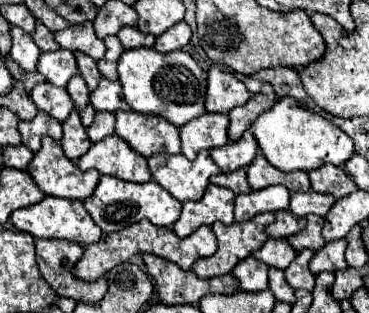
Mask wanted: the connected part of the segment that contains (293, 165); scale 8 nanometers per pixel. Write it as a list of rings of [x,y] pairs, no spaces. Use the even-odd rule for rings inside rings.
[[[291,96],[279,98],[269,112],[261,114],[253,126],[251,132],[255,134],[259,148],[263,156],[273,164],[277,170],[283,172],[311,172],[315,168],[321,168],[323,164],[333,164],[333,166],[343,166],[351,156],[353,156],[353,140],[337,128],[333,122],[323,118],[321,114],[305,108]]]

